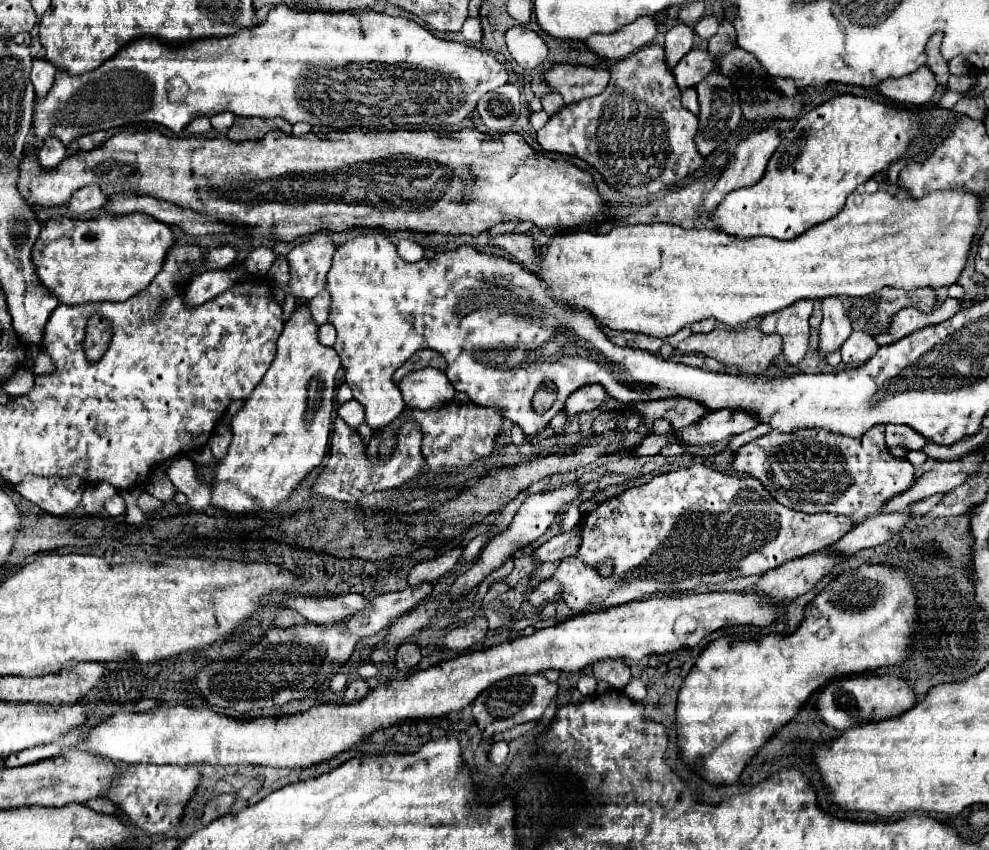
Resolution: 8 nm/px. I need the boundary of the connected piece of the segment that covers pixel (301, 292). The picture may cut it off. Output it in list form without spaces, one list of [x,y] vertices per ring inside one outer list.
[[[315,234],[309,242],[295,246],[287,255],[291,294],[297,302],[309,302],[327,284],[327,270],[335,254],[335,244],[325,234]]]

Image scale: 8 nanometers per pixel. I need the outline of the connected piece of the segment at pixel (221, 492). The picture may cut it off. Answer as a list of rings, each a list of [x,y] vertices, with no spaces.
[[[299,306],[291,320],[285,324],[283,334],[277,340],[277,356],[269,366],[263,380],[245,400],[243,408],[231,418],[231,432],[233,442],[227,450],[225,458],[215,458],[211,450],[193,452],[189,458],[193,464],[205,466],[211,470],[211,504],[227,512],[233,518],[243,518],[249,514],[259,512],[275,512],[279,510],[291,496],[291,492],[303,482],[305,476],[313,474],[325,454],[327,454],[327,440],[331,432],[331,412],[333,412],[333,398],[335,398],[335,374],[341,368],[339,356],[333,348],[321,346],[317,340],[319,326],[311,320],[307,306]]]

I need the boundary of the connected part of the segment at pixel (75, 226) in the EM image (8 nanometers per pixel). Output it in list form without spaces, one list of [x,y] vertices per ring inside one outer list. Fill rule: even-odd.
[[[135,212],[123,218],[101,214],[93,220],[45,222],[33,248],[33,262],[41,282],[63,304],[125,302],[153,282],[173,246],[171,226],[147,214]]]

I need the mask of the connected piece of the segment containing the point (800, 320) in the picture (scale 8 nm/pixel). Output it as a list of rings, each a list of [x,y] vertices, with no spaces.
[[[803,300],[803,302],[795,302],[779,312],[773,312],[761,318],[759,328],[763,332],[781,334],[783,356],[789,364],[797,364],[807,352],[811,312],[813,312],[813,302]]]

